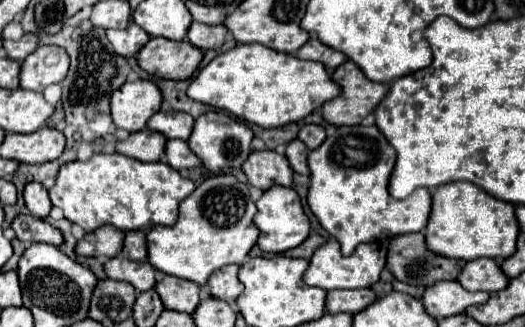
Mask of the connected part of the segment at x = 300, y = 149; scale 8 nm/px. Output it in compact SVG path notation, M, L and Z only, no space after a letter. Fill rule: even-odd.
M293 139L289 145L287 145L287 159L291 163L291 167L295 169L295 173L299 175L309 175L309 167L307 167L307 147L303 141L299 139Z

